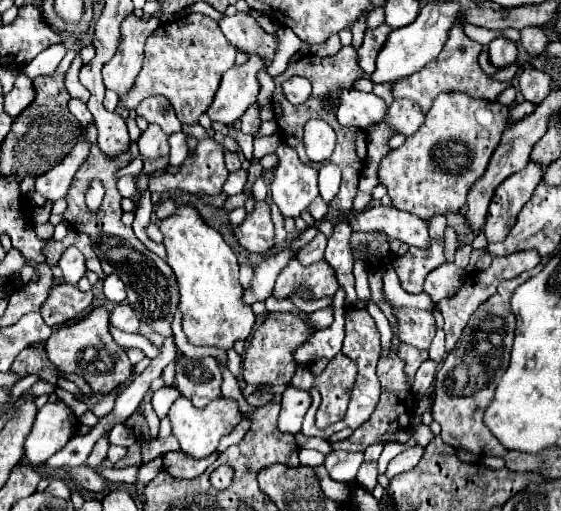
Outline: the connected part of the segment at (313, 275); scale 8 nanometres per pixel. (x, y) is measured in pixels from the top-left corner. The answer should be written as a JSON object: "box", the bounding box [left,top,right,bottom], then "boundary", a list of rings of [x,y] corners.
{"box":[274,260,338,300],"boundary":[[[292,260],[280,272],[274,286],[274,296],[280,300],[298,290],[298,286],[308,286],[308,294],[312,300],[334,296],[338,290],[334,268],[326,260],[314,262],[310,266],[302,266],[298,260]]]}

